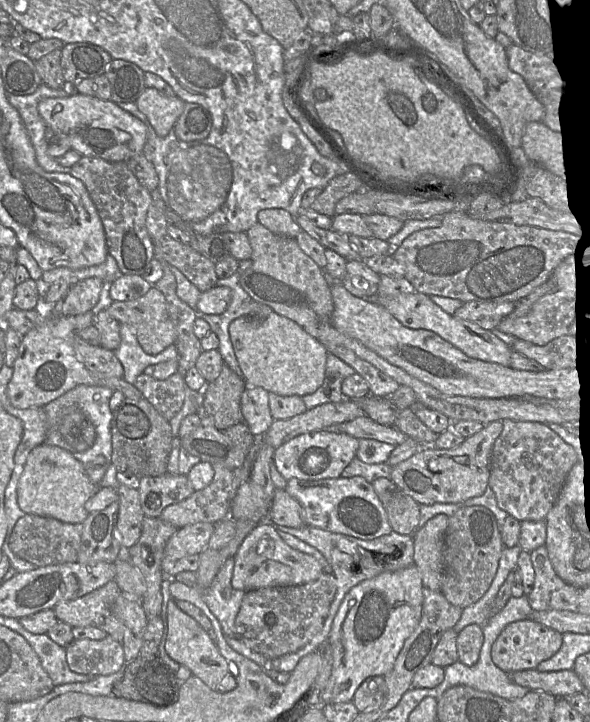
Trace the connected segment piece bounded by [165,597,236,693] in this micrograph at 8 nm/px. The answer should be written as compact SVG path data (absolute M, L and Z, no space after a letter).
M171 597L167 605L168 636L165 650L169 657L178 664L187 667L192 675L201 679L208 687L218 692L229 692L236 687L236 680L231 676L229 663L221 655L217 644L191 616L184 613Z

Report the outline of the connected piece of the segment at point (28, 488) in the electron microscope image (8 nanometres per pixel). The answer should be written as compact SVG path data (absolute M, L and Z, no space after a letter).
M42 443L34 447L27 457L17 485L17 502L26 514L47 516L65 523L82 523L89 514L85 503L97 488L83 465L70 452Z

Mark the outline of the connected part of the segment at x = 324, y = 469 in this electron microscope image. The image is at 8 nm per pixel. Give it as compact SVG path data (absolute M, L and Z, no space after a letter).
M326 430L316 431L299 435L274 451L273 461L278 472L288 481L292 478L301 480L323 480L339 478L344 469L357 457L359 440L341 432L331 432Z

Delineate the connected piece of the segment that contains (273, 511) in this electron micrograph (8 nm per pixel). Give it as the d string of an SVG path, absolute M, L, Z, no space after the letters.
M275 489L269 511L269 521L274 526L301 528L305 526L304 511L299 502L286 490Z

